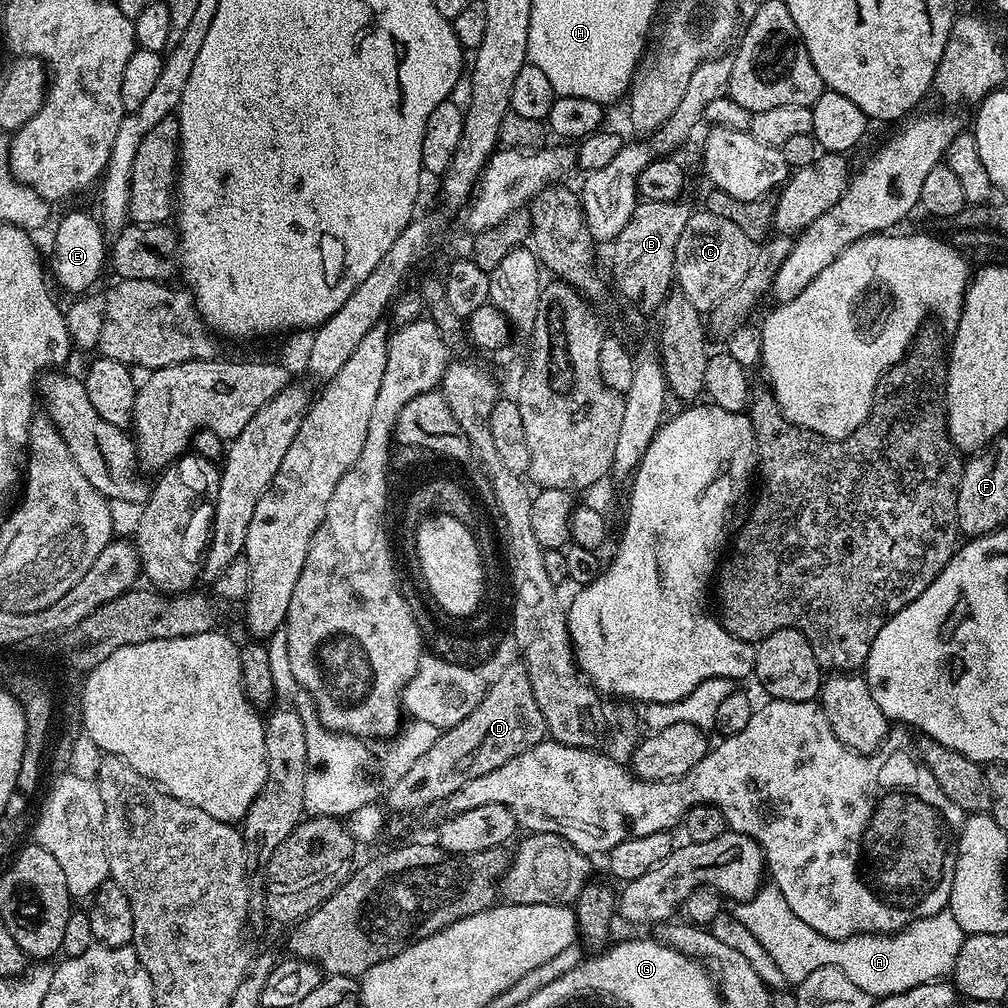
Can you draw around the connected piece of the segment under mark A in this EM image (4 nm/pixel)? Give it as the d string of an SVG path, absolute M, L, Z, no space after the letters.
M762 886L749 900L733 903L731 907L733 918L764 947L765 954L772 959L773 966L789 980L789 985L801 984L810 973L819 968L837 968L842 970L842 974L846 974L846 978L850 978L850 982L854 982L854 986L866 990L866 994L873 998L902 994L906 990L914 990L914 986L930 984L934 980L947 977L956 965L958 950L962 950L966 935L962 926L958 926L954 914L945 910L915 920L914 923L907 924L900 931L891 934L864 932L860 936L851 936L845 940L831 940L808 926L806 922L802 922L802 918L794 914L786 898L775 886Z

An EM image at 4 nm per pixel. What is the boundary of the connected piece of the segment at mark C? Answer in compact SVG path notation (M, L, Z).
M707 210L693 211L675 247L673 275L677 289L686 294L695 309L709 312L746 276L753 255L752 241L734 222Z

